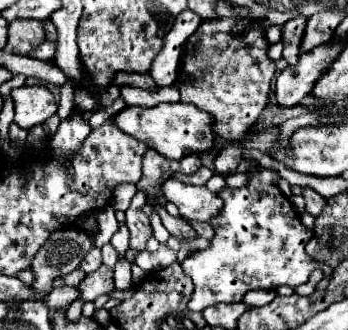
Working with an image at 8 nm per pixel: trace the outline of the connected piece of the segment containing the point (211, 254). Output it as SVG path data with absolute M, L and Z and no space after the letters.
M251 163L247 167L247 177L243 187L223 187L217 193L225 201L225 207L217 219L209 221L215 229L211 247L191 253L181 263L185 275L189 275L195 285L187 303L191 311L203 311L215 303L237 303L251 289L277 289L279 285L297 287L307 283L315 269L323 271L323 279L317 283L319 291L325 289L331 279L331 267L317 263L305 253L305 243L313 233L301 225L299 213L279 191L279 173Z

